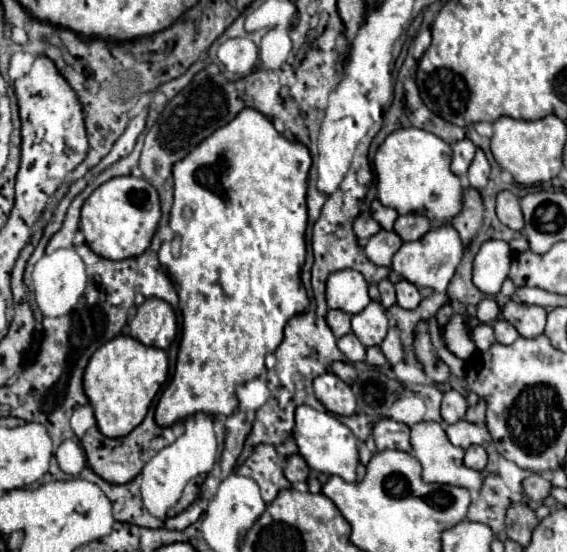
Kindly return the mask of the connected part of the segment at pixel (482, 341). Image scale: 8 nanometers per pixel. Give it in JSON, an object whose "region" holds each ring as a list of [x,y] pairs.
{"region":[[[478,324],[478,326],[472,330],[472,338],[474,338],[478,350],[486,350],[486,348],[490,348],[490,346],[496,342],[494,330],[492,330],[492,326],[488,326],[488,324]]]}

